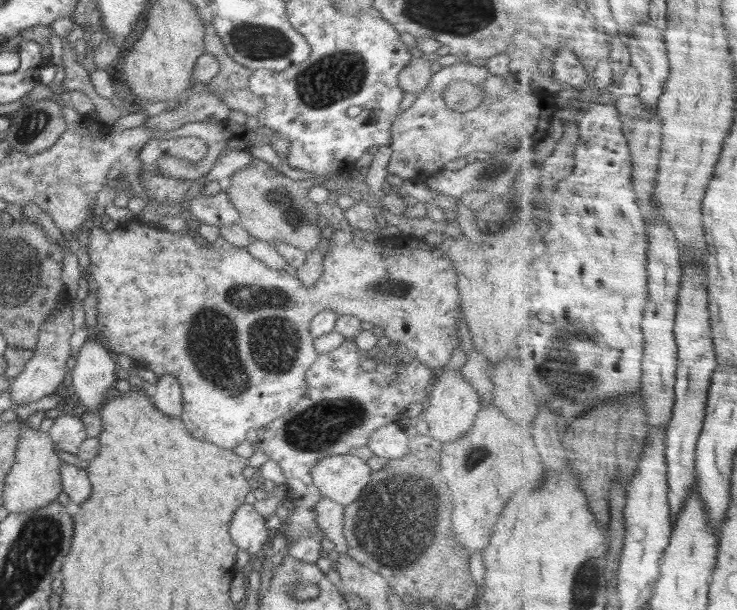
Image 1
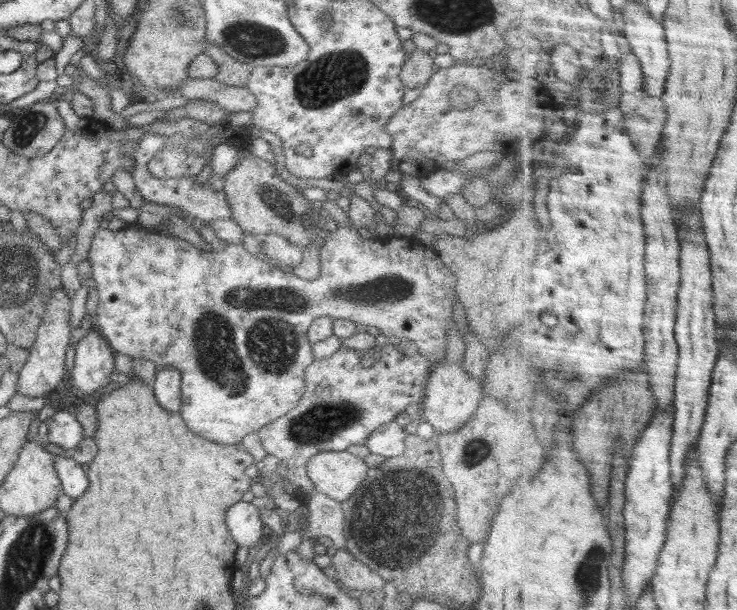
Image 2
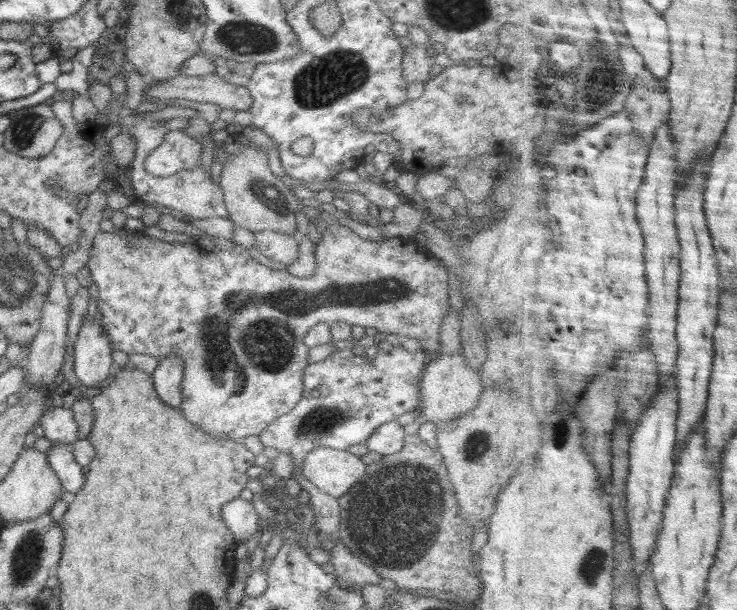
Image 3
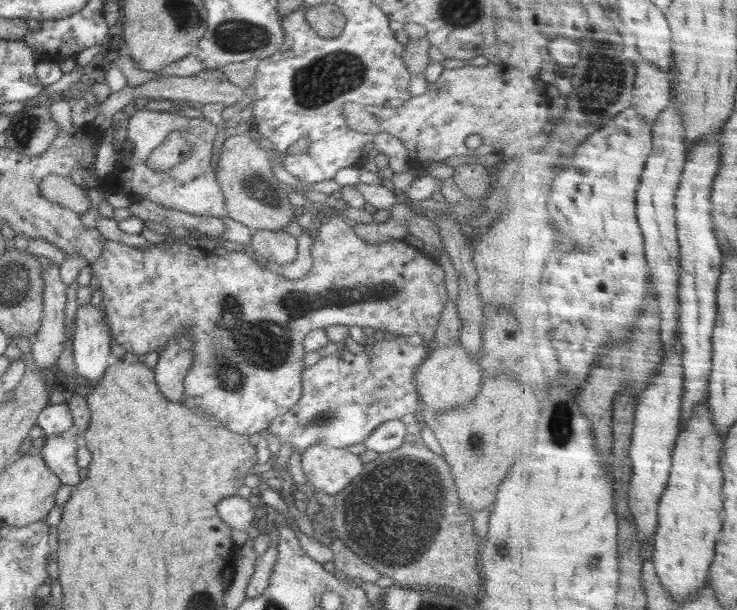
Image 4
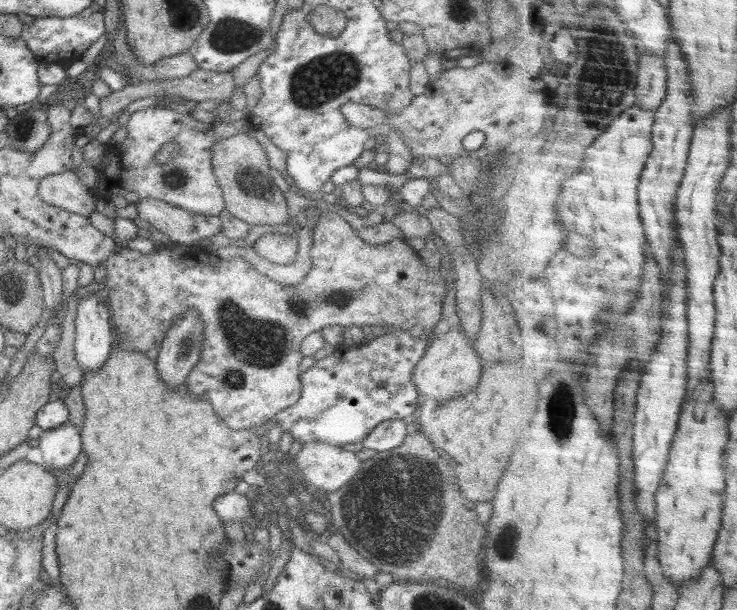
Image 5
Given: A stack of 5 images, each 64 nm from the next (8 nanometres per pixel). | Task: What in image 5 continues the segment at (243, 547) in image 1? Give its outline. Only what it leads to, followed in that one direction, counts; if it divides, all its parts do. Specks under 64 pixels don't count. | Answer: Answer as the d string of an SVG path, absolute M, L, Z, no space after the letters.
M236 491L218 496L212 506L222 520L234 520L239 525L252 521L254 517L252 496Z

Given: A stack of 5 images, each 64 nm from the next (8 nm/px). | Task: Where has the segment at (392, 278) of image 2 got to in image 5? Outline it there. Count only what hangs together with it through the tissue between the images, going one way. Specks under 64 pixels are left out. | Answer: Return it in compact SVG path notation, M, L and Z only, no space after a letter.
M322 206L322 212L310 224L312 228L312 248L310 249L313 265L310 271L302 282L298 285L283 285L266 277L266 275L256 271L252 267L252 263L242 259L242 257L232 257L232 259L218 258L211 250L202 247L195 247L191 245L183 245L180 243L171 242L169 245L160 246L154 252L143 254L137 250L130 249L124 245L116 244L114 251L108 255L108 259L103 262L106 268L106 277L102 283L106 284L106 289L109 290L107 306L109 310L109 320L113 326L114 334L119 342L126 346L128 350L134 352L144 352L152 350L154 345L160 345L167 334L167 331L174 325L174 320L183 318L189 311L195 311L197 318L203 325L203 342L202 352L199 354L198 363L193 367L190 375L186 379L186 384L190 396L194 400L208 400L214 412L234 431L250 431L251 429L258 429L259 426L267 426L267 423L272 417L275 417L280 410L286 410L292 406L298 398L301 397L301 368L303 361L303 354L300 352L300 346L304 338L308 334L318 332L328 326L340 327L362 327L362 326L379 326L389 324L389 329L400 331L410 331L411 328L420 327L425 337L428 338L434 334L436 324L440 321L443 310L444 299L447 296L449 287L449 278L443 269L434 269L425 266L417 251L410 247L407 240L404 238L394 238L394 240L383 245L370 245L366 243L356 230L348 224L344 218L332 211L332 207Z

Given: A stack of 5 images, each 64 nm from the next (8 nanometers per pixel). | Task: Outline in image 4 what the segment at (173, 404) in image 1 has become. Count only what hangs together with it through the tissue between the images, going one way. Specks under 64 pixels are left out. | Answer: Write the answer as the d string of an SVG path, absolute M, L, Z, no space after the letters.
M182 332L178 340L169 343L159 353L158 364L153 371L156 386L170 402L185 401L184 381L192 363L192 344L189 333Z

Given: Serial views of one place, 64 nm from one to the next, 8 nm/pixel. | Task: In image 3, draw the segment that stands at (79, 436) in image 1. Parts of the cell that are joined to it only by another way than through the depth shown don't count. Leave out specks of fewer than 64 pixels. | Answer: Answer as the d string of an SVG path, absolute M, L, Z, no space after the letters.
M50 405L42 414L38 425L44 428L44 437L53 444L74 446L79 440L79 426L71 409Z

